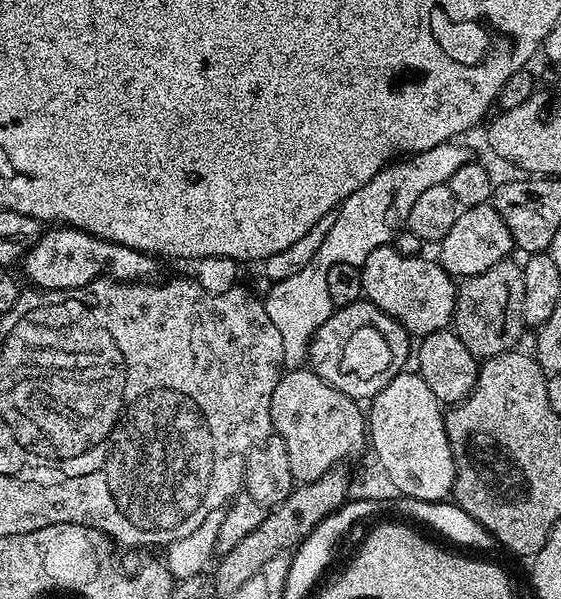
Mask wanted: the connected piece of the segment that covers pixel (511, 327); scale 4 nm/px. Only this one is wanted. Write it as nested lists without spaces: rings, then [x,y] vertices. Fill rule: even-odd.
[[[510,258],[495,262],[491,270],[483,270],[483,274],[464,277],[457,284],[451,330],[475,357],[488,358],[512,352],[520,345],[517,343],[520,342],[521,335],[527,332],[523,318],[525,270],[520,263],[516,264],[515,260]]]

